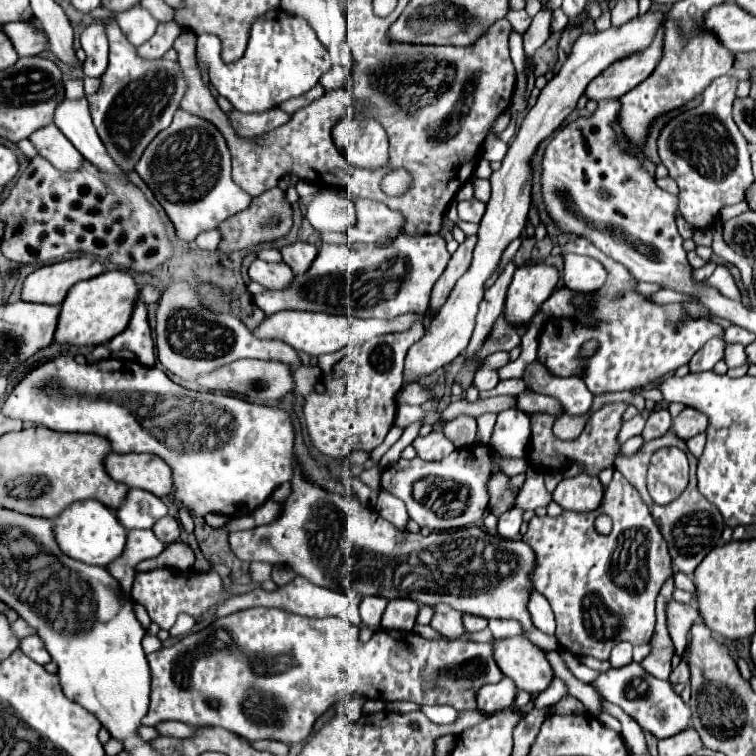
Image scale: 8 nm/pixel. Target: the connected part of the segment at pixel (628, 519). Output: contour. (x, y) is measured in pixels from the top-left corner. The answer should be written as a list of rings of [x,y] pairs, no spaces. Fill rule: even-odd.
[[[614,471],[612,483],[604,489],[604,501],[600,509],[594,509],[590,513],[564,511],[560,517],[534,517],[528,523],[528,531],[522,541],[528,543],[538,557],[532,583],[534,589],[548,599],[556,615],[556,639],[566,651],[576,657],[590,655],[606,661],[618,641],[630,641],[632,645],[650,643],[656,625],[654,603],[666,579],[674,577],[674,569],[670,565],[666,541],[650,517],[648,507],[618,471]],[[600,515],[608,515],[614,523],[608,535],[600,535],[594,527],[594,521]]]

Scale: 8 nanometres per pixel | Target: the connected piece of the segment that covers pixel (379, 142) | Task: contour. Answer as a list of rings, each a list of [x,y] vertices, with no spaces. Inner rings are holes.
[[[350,115],[332,131],[336,147],[354,167],[376,169],[388,161],[388,137],[384,129],[366,115]]]

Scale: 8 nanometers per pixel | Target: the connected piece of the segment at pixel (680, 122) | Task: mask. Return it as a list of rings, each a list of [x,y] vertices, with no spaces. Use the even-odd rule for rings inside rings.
[[[730,75],[714,79],[702,91],[702,103],[670,119],[658,137],[660,159],[680,187],[680,215],[696,229],[712,227],[720,209],[744,201],[746,189],[754,183],[748,141],[732,119],[736,85],[738,79]]]

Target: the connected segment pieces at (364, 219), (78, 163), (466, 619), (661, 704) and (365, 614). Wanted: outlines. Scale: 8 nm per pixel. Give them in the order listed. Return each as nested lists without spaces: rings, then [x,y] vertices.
[[[354,199],[354,207],[358,213],[358,221],[350,233],[346,233],[352,241],[376,243],[384,235],[394,235],[402,225],[402,215],[388,209],[384,203],[374,199]]]
[[[48,125],[38,133],[30,135],[42,157],[46,157],[60,171],[78,171],[84,165],[84,157],[74,149],[74,145],[62,135],[56,125]]]
[[[462,615],[462,623],[464,623],[464,629],[466,631],[470,631],[470,633],[474,633],[474,631],[482,631],[482,629],[486,629],[486,625],[488,625],[488,621],[484,619],[484,617],[478,617],[478,615]]]
[[[636,661],[624,667],[618,667],[618,669],[612,667],[606,673],[600,673],[600,677],[592,685],[598,689],[602,697],[622,707],[632,719],[638,721],[638,725],[644,731],[650,731],[658,739],[672,737],[674,733],[680,733],[682,729],[690,727],[690,707],[680,699],[680,695],[672,691],[672,685],[668,681],[652,677]]]
[[[368,595],[362,599],[360,603],[360,617],[362,617],[362,623],[368,623],[368,625],[380,625],[380,617],[386,609],[386,599],[382,597],[376,597],[376,595]]]

